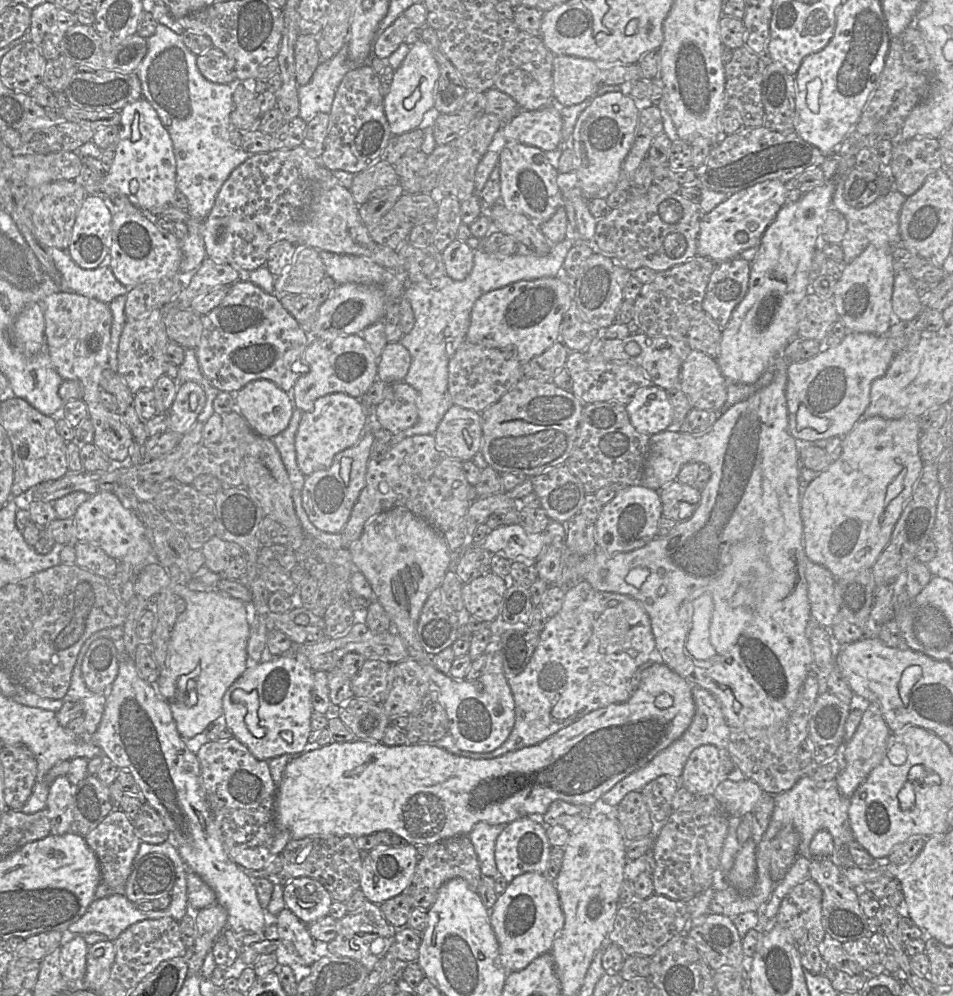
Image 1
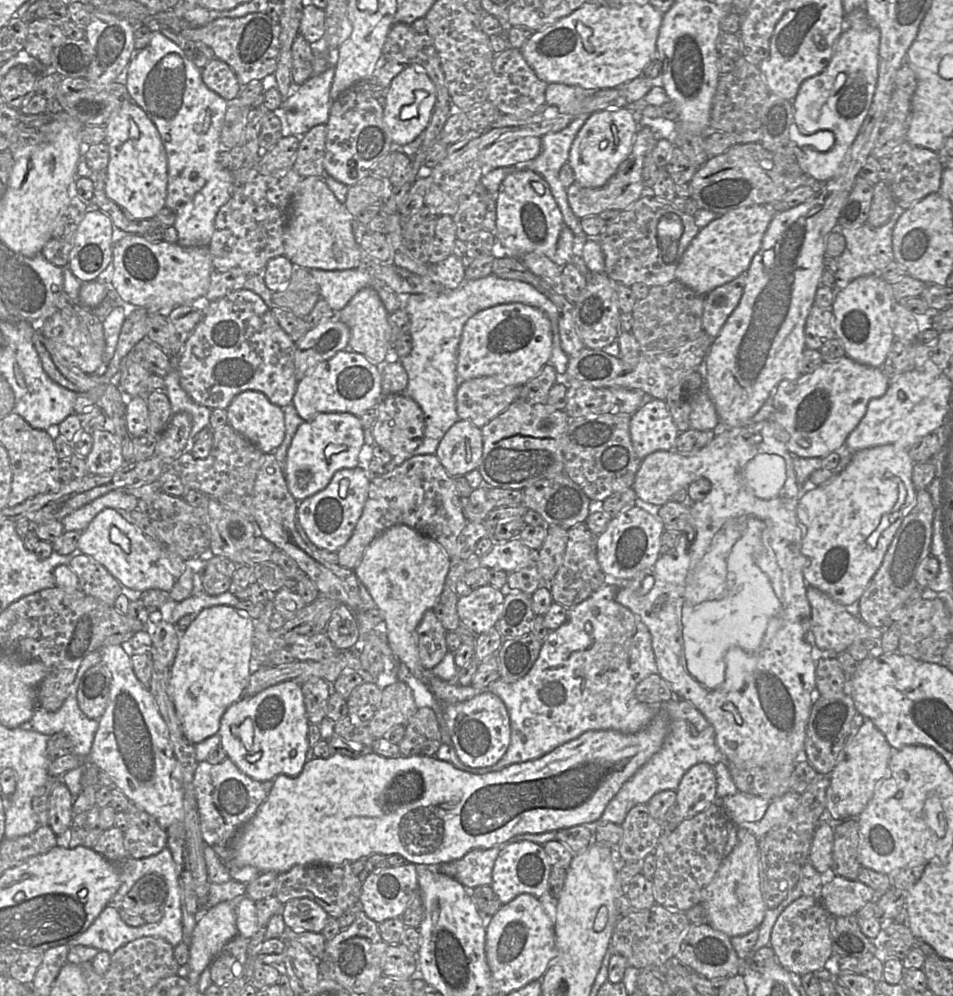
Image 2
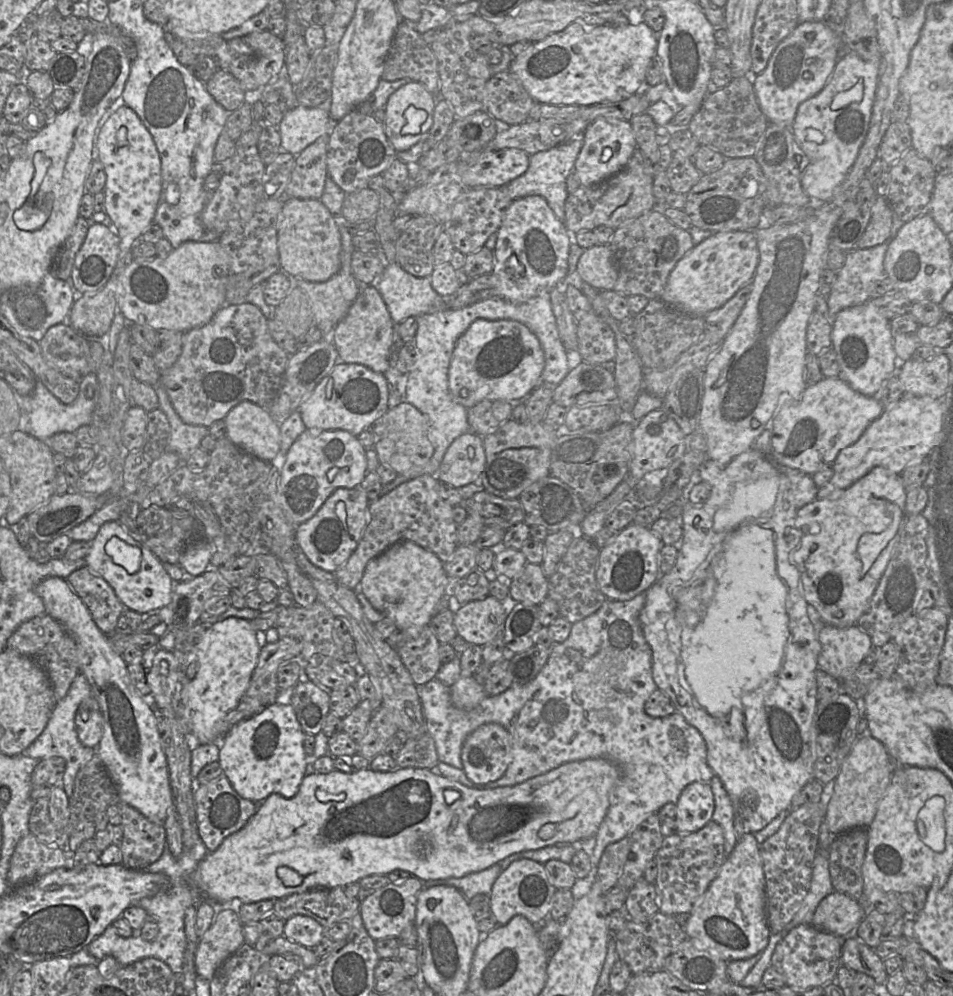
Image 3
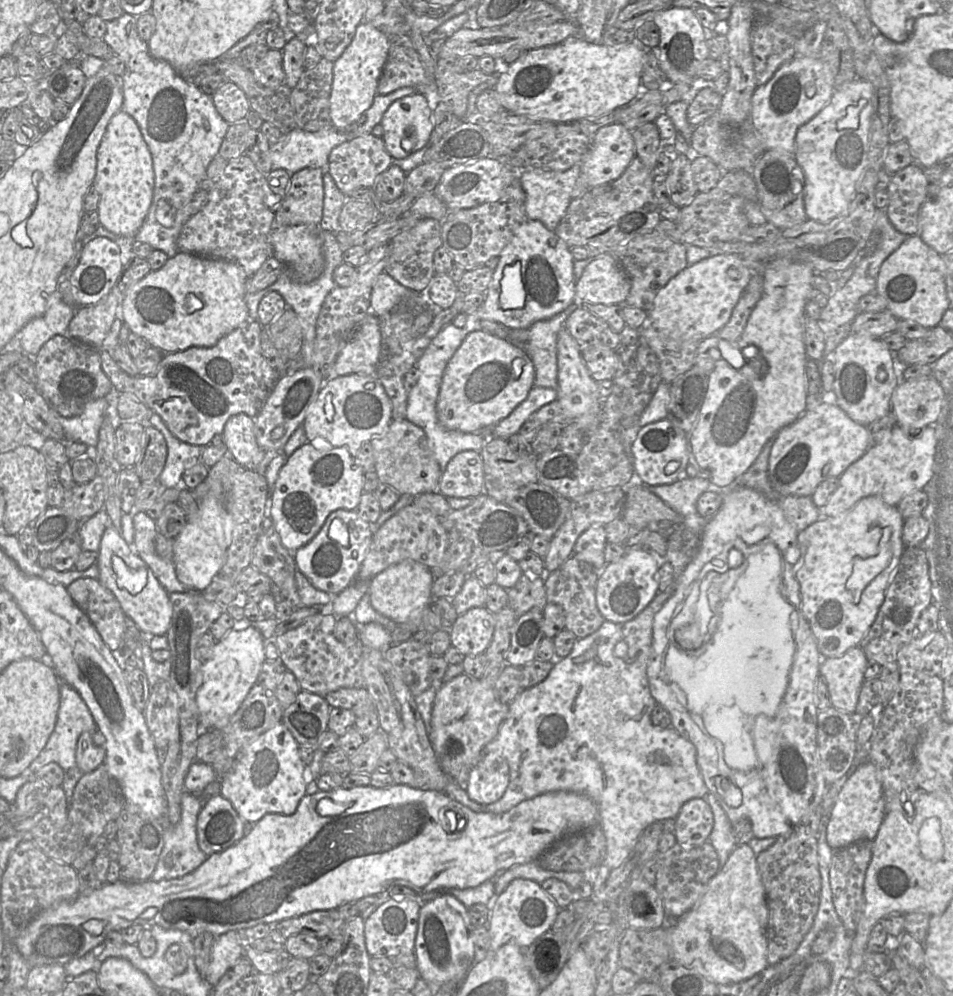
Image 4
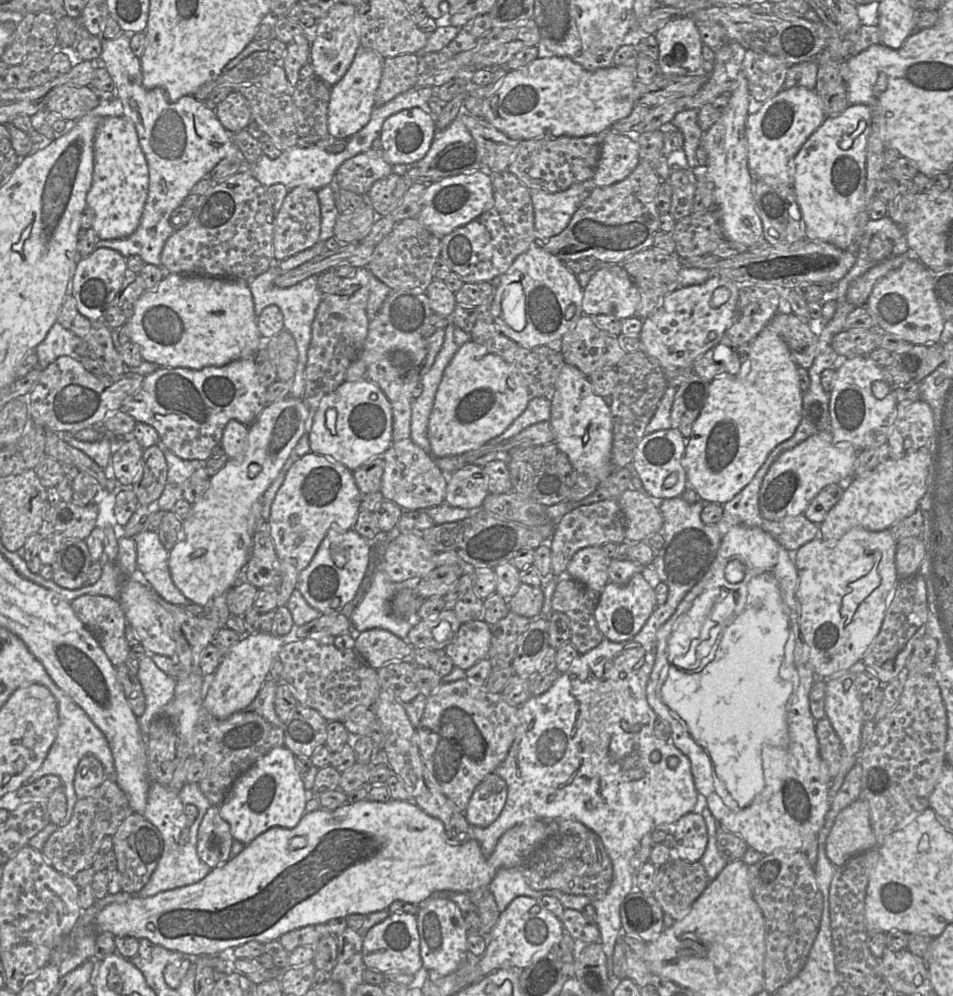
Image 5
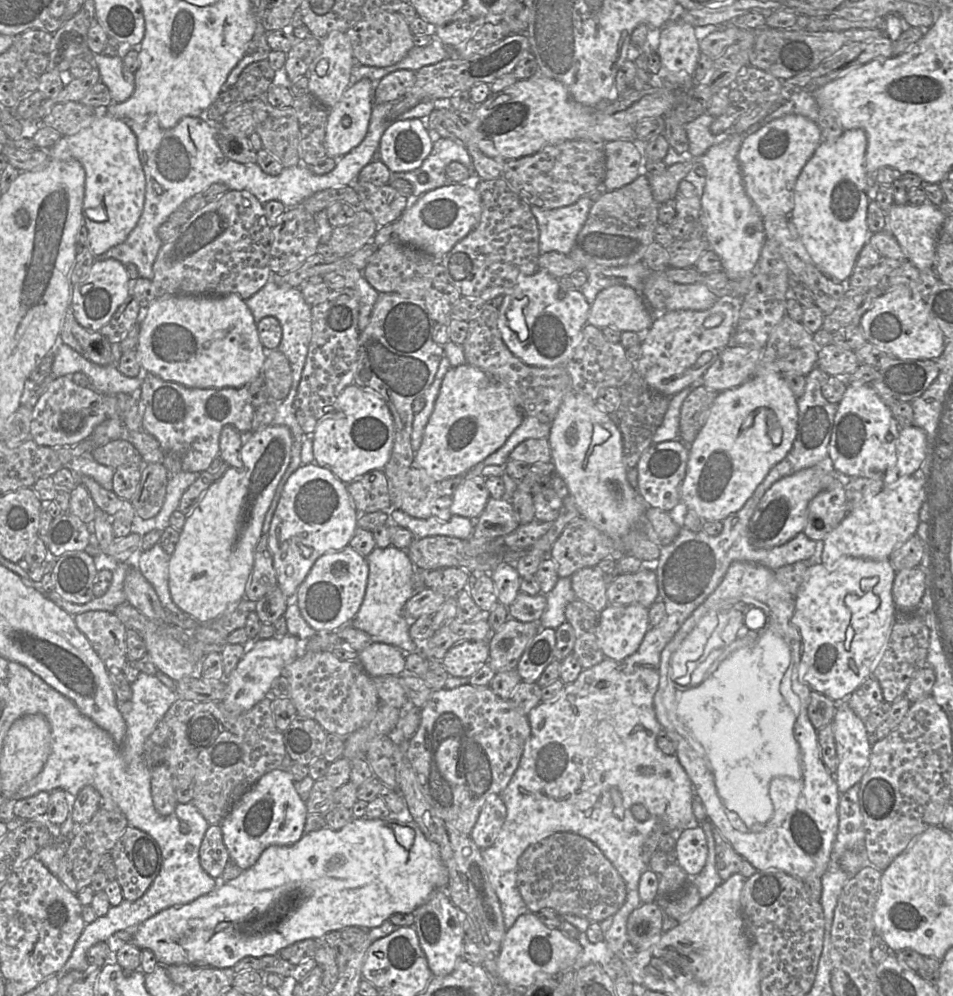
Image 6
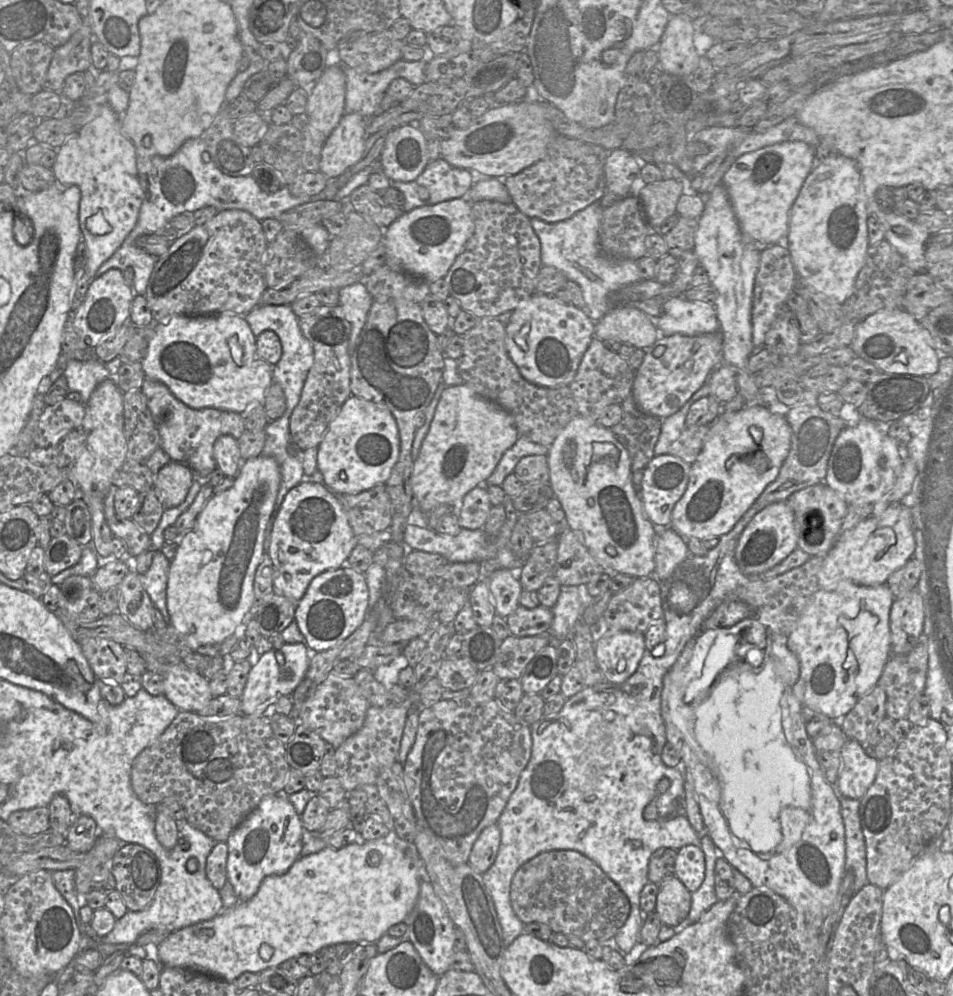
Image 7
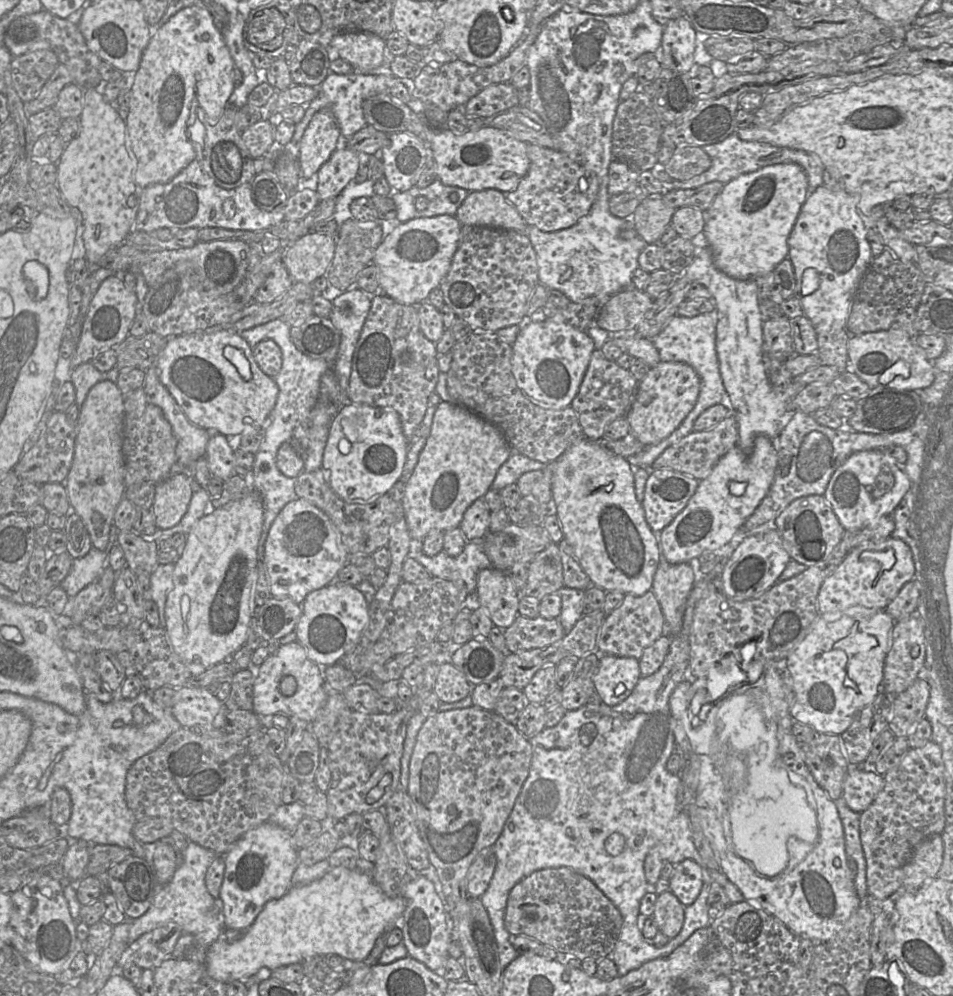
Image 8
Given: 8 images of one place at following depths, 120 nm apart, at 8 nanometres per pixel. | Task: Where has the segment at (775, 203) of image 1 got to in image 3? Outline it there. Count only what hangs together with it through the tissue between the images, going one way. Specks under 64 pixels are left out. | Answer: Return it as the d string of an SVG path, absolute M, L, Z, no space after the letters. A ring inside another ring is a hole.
M754 231L713 233L678 261L660 298L687 314L705 317L710 311L723 306L741 287L753 281L759 256Z

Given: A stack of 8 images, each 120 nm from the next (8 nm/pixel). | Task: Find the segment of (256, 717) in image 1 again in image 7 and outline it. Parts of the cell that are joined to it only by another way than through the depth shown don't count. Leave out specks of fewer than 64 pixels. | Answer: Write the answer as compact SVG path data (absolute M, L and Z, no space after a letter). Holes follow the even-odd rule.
M267 795L262 798L257 807L232 831L227 844L227 880L232 885L240 902L250 900L259 890L267 876L286 873L300 857L302 850L303 826L301 815L295 811L288 798L278 795Z

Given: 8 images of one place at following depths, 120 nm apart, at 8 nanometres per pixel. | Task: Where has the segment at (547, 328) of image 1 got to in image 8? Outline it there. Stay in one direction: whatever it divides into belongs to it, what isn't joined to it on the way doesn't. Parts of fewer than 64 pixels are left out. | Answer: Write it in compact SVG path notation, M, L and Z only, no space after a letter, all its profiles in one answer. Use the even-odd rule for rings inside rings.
M441 401L436 407L429 437L405 485L402 505L410 538L423 541L432 529L457 528L466 509L490 489L497 471L511 452L498 427L457 403Z

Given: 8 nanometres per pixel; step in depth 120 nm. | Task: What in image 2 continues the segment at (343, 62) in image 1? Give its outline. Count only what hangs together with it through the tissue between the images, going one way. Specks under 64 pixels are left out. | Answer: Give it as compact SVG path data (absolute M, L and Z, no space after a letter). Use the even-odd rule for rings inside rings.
M335 67L311 76L285 100L279 109L286 119L290 135L301 138L316 125L327 125Z

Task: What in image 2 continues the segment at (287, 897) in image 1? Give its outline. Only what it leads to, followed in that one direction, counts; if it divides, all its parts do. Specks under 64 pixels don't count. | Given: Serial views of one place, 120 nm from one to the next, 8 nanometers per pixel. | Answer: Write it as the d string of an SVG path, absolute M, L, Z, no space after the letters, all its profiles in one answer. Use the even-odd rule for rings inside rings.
M295 898L282 907L282 916L287 929L294 932L310 931L321 933L327 912L310 898Z

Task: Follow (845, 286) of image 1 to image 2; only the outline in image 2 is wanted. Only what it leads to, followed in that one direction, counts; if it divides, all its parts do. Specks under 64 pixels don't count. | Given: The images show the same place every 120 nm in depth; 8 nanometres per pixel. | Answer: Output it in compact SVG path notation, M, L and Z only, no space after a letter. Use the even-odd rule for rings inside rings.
M880 274L858 277L836 292L832 306L834 333L841 341L845 355L858 363L881 368L895 340L893 308L892 285Z

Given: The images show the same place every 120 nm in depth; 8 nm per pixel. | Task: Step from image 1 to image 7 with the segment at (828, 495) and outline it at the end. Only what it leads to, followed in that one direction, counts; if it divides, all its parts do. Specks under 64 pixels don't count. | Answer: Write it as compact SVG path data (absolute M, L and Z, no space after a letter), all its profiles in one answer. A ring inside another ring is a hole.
M843 580L833 591L817 590L788 637L789 649L796 655L800 664L805 707L821 712L835 722L839 722L864 694L878 684L891 656L890 612L894 599L887 583L863 586Z

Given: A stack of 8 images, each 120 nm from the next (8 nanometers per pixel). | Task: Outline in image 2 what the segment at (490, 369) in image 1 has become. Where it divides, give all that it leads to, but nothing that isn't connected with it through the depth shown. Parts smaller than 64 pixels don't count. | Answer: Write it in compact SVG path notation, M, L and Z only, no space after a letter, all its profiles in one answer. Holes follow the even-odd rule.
M493 377L464 381L456 392L458 417L481 429L504 412L519 394L519 386L506 385Z

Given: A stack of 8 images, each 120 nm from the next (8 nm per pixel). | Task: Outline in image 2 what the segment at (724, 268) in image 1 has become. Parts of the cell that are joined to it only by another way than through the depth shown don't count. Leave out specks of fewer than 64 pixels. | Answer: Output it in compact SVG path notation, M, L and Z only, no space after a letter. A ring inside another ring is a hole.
M747 272L716 287L704 298L703 330L715 339L726 320L737 307L746 285Z

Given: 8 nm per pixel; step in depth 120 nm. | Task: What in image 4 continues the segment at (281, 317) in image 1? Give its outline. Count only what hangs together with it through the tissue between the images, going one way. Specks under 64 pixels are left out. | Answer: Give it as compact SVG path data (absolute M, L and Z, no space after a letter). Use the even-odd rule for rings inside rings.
M250 319L245 325L221 338L213 347L191 347L165 354L155 375L131 377L119 368L105 350L100 352L101 367L114 391L119 394L129 393L144 403L161 417L170 432L180 441L205 447L215 435L223 433L227 420L233 415L244 413L255 419L281 378L261 351L262 328L258 321Z

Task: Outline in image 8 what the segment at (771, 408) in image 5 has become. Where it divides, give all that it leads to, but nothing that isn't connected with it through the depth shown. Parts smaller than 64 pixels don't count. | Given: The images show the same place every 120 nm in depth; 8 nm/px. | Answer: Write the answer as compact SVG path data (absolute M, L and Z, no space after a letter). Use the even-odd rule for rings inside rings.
M765 435L756 436L748 453L738 445L727 452L710 475L699 481L686 507L661 531L661 557L671 564L689 563L704 551L714 551L729 543L765 498L777 464L776 441Z

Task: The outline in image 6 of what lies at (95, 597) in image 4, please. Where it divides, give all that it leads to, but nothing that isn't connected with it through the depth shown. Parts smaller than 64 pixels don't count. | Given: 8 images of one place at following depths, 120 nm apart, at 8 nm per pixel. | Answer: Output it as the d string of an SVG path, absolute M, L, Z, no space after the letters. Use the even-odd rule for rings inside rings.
M89 610L74 616L108 671L122 671L127 661L126 627L114 612Z

